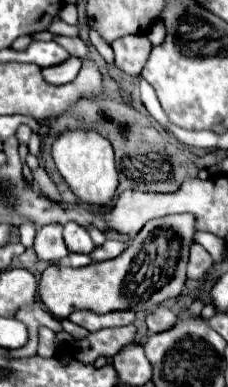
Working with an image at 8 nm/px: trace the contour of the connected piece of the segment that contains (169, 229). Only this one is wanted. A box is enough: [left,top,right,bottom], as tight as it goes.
[39,214,195,318]

